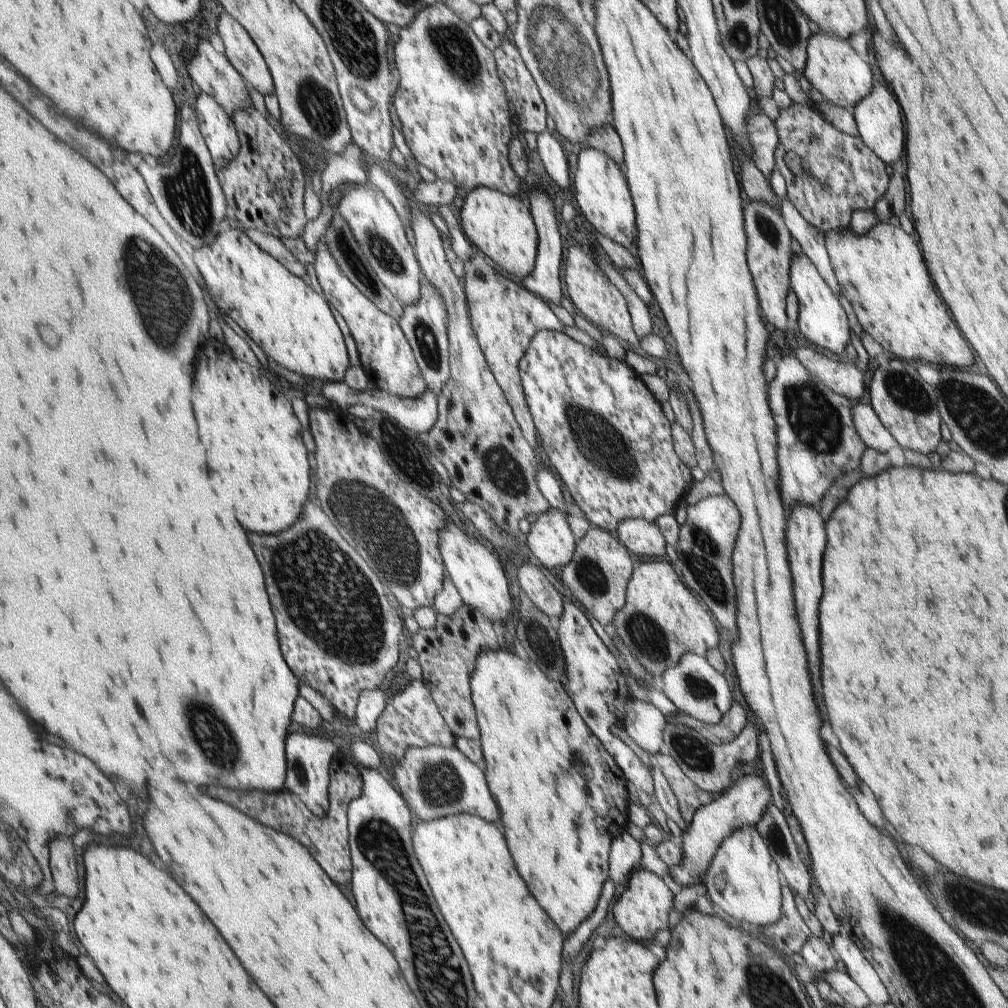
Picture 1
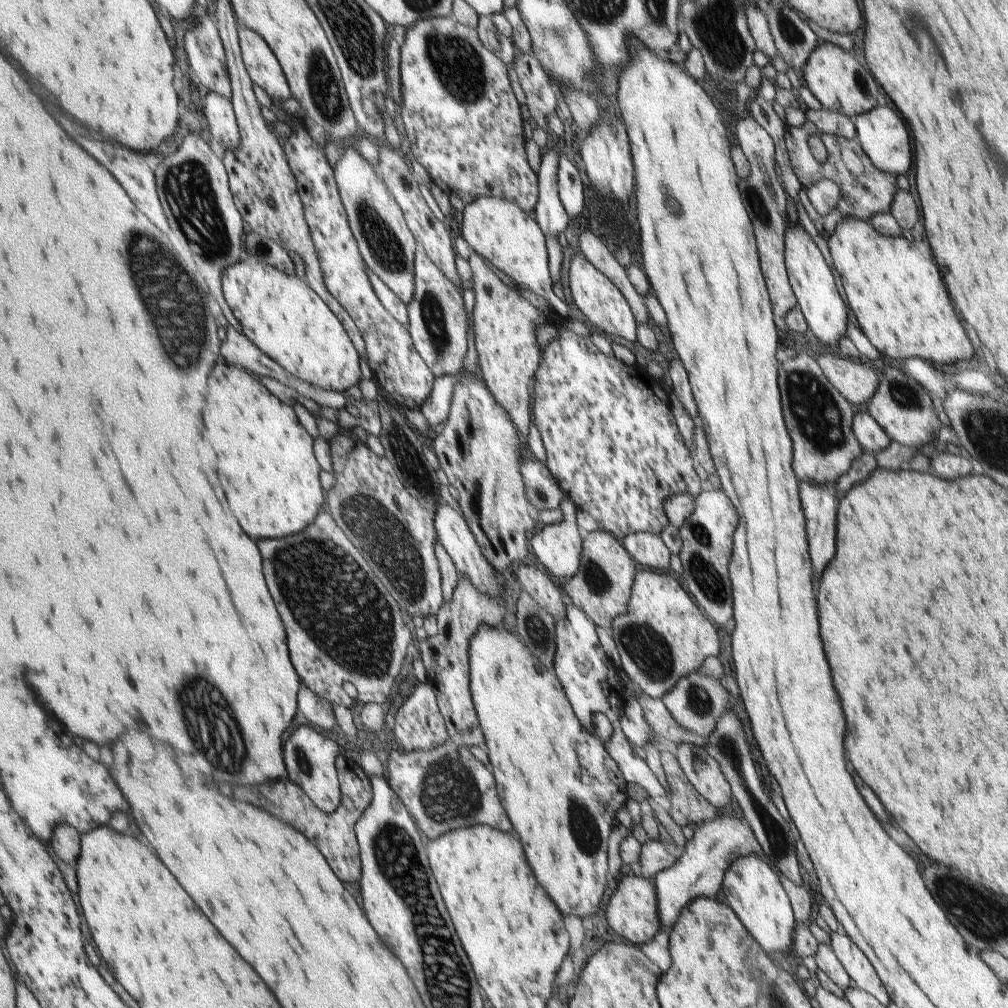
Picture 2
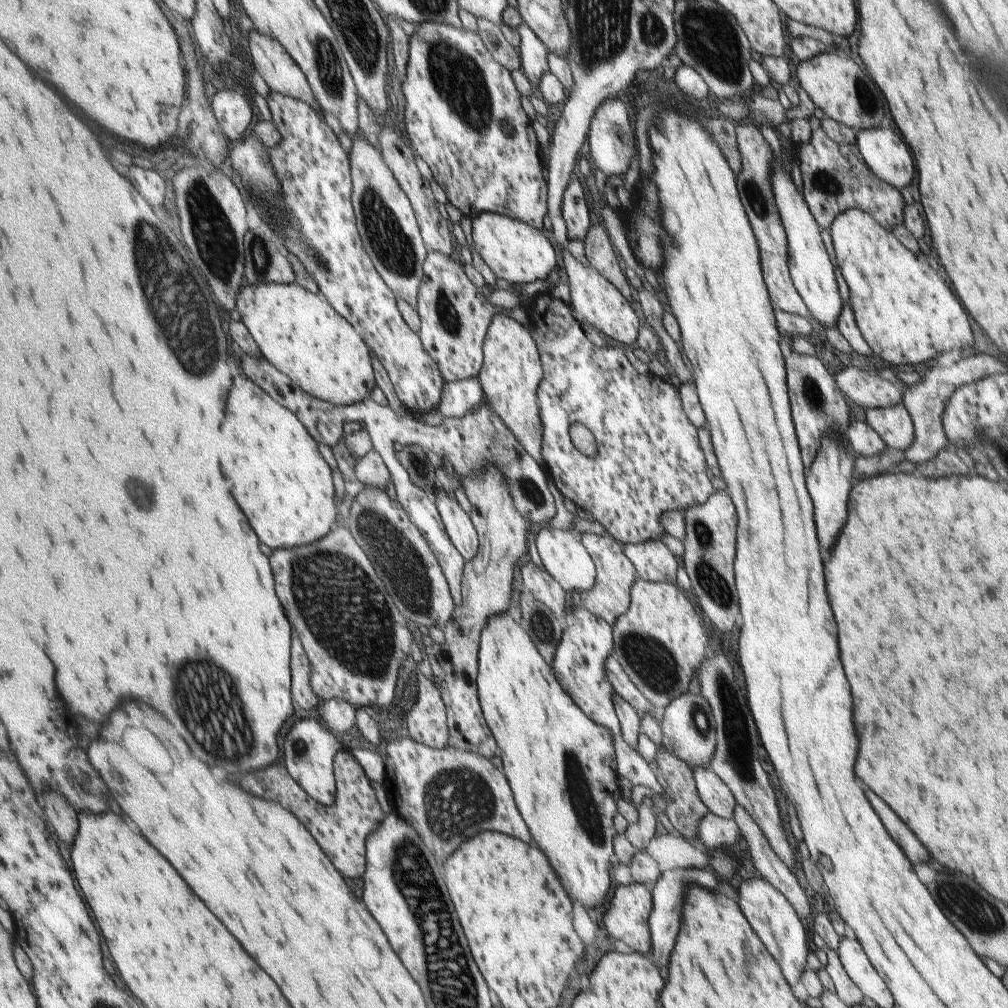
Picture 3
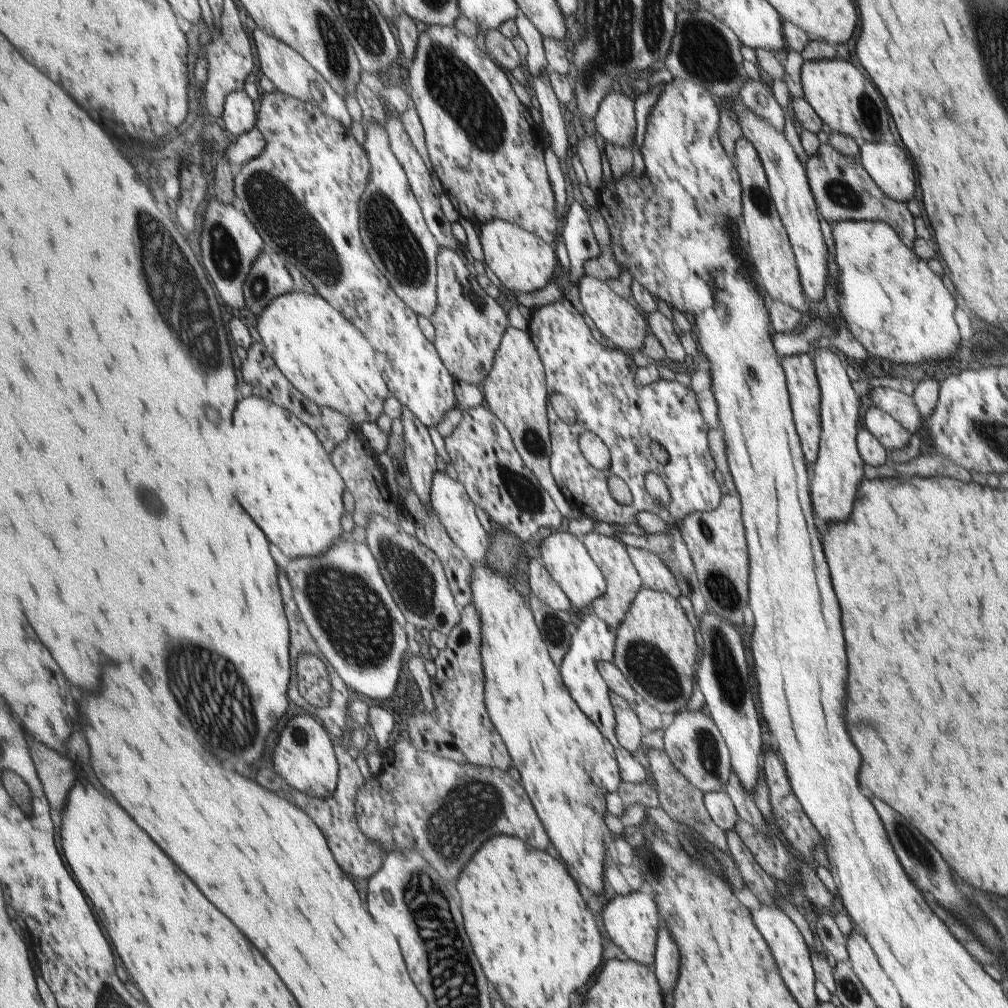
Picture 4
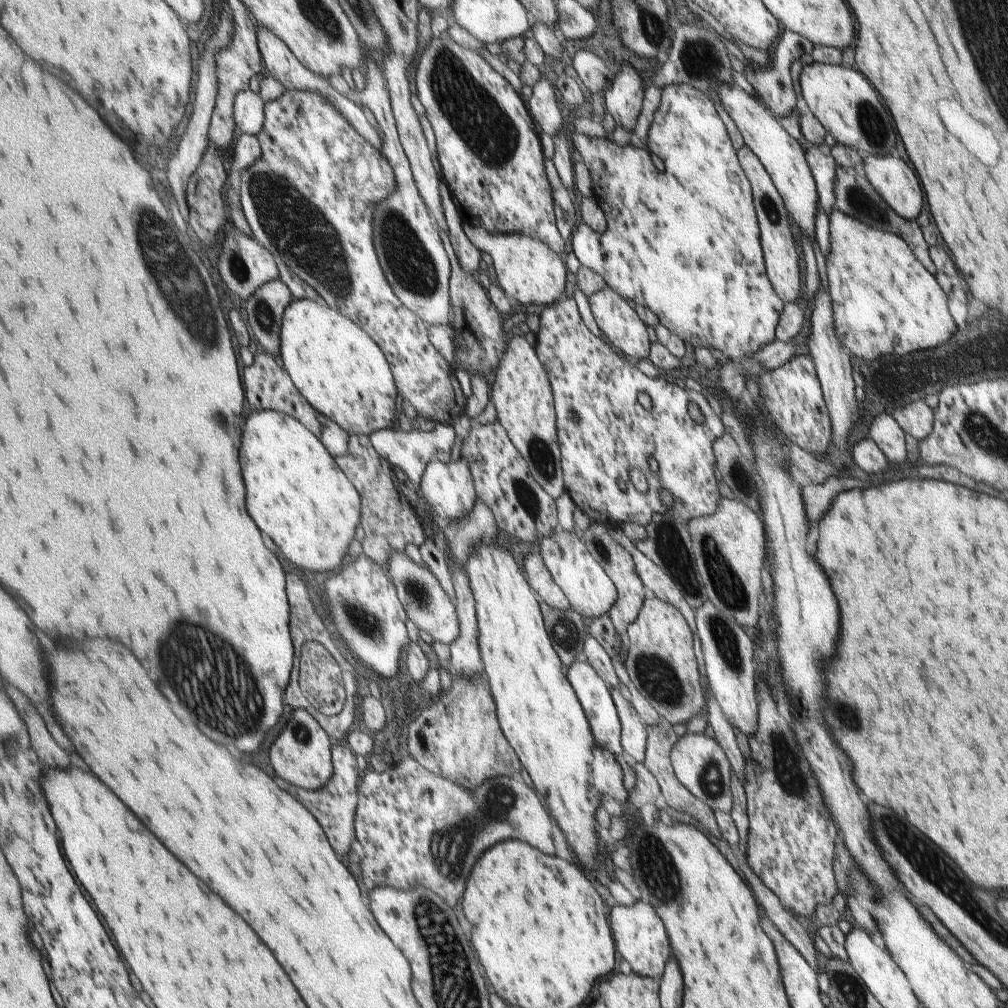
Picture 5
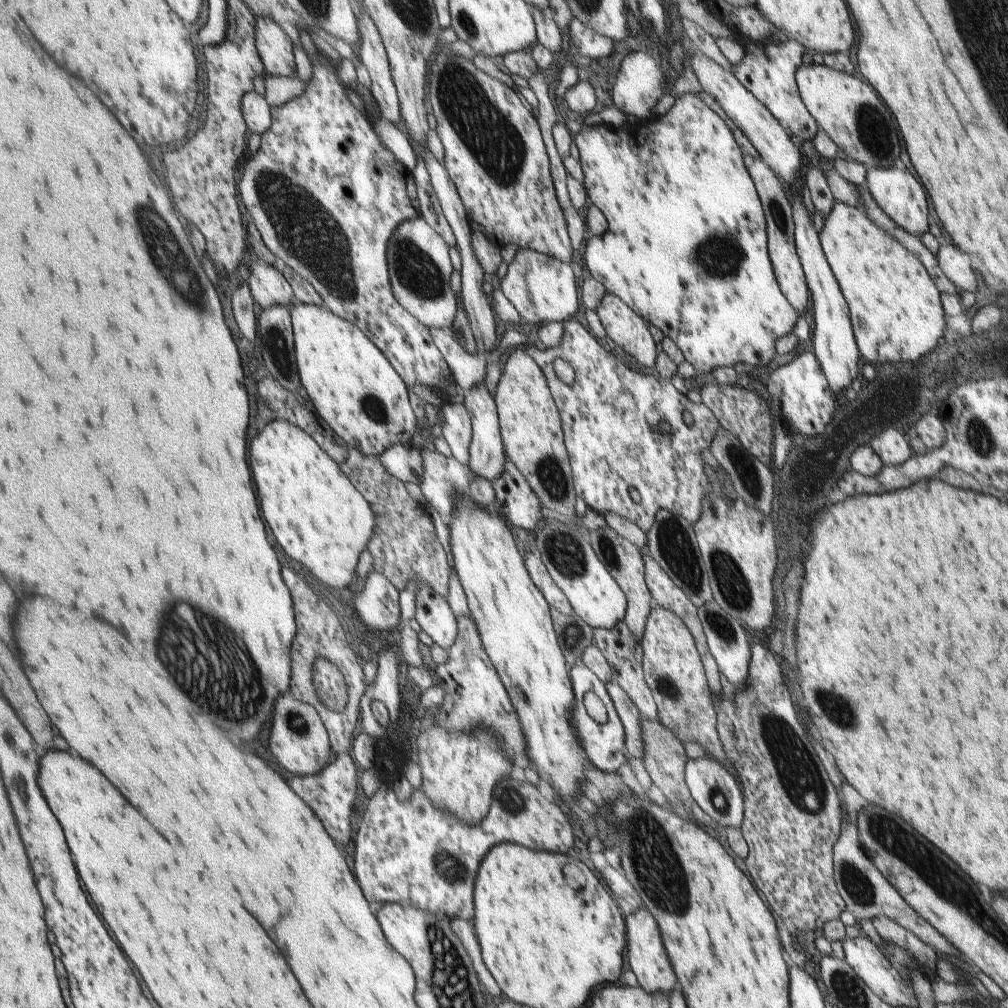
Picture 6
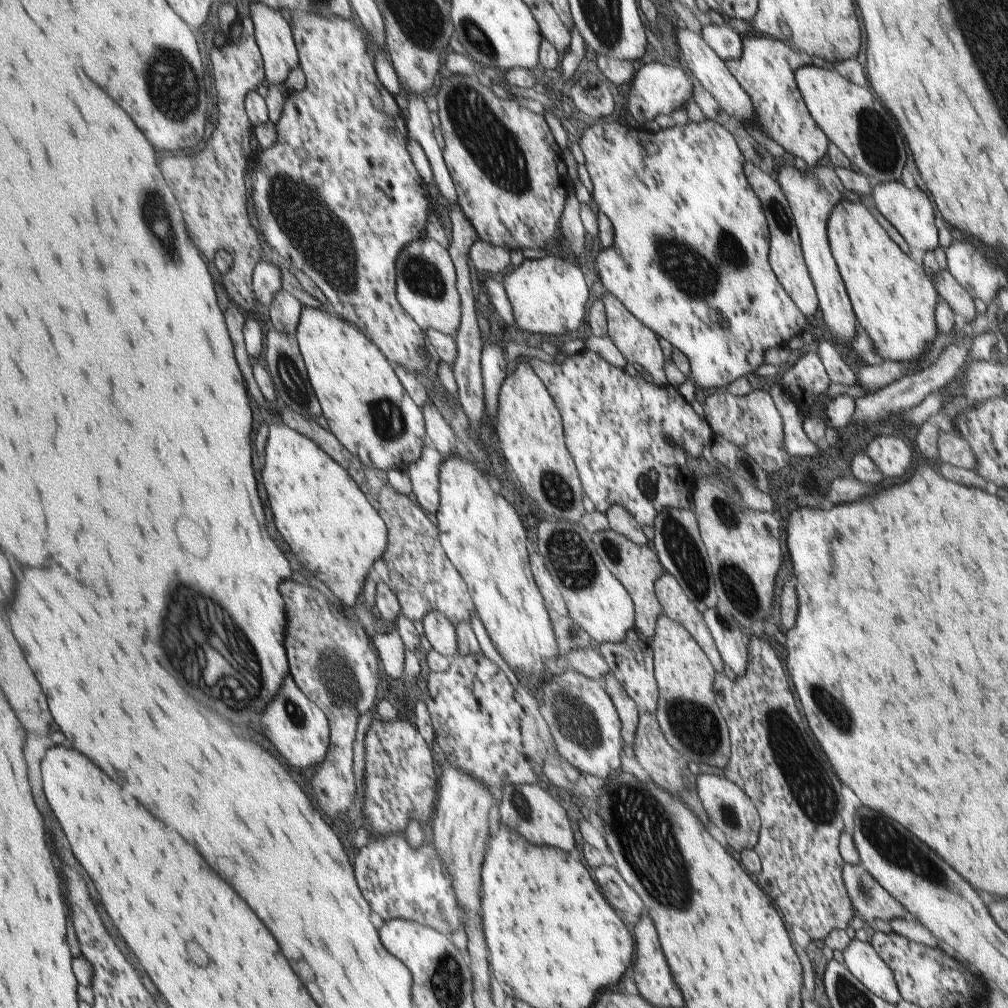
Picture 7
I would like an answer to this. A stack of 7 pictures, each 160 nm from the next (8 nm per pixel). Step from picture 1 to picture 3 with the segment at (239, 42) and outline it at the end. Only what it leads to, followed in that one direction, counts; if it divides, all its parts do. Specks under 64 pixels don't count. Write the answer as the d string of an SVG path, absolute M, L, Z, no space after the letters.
M257 29L249 31L248 46L254 69L267 81L273 91L305 101L320 113L323 112L306 72L299 66L294 56L275 38L261 34Z

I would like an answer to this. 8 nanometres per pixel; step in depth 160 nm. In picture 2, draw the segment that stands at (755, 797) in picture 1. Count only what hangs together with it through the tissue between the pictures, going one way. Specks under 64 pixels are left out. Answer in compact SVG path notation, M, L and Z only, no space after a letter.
M729 809L719 812L719 816L710 821L697 824L693 830L693 837L686 841L679 858L651 878L656 889L656 912L659 913L661 929L672 928L681 909L694 898L713 899L722 886L723 875L733 861L751 853L761 853L747 821L743 816L734 817Z

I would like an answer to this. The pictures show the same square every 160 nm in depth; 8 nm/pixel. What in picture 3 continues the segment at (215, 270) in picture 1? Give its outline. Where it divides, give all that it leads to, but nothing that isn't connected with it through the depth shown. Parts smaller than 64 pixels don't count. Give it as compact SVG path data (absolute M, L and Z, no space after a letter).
M245 283L237 304L262 356L306 393L345 406L372 398L378 386L372 352L360 332L323 293L313 294L297 283Z

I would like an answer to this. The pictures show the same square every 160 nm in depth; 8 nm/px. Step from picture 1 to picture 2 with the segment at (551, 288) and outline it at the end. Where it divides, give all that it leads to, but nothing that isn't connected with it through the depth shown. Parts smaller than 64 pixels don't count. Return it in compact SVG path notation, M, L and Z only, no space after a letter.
M557 147L543 152L540 178L539 200L535 206L535 220L541 226L547 240L549 268L553 284L559 283L561 264L563 264L563 246L557 242L559 233L565 232L574 221L565 209L560 198L560 158L562 153Z

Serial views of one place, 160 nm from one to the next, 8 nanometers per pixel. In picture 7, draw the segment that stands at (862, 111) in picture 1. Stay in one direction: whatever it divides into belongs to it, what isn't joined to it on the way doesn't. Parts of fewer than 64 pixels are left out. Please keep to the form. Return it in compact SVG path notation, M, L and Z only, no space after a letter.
M897 181L874 184L869 194L869 201L879 211L879 214L897 230L901 238L908 244L912 253L919 255L937 249L937 232L933 224L933 208L929 198L919 190L909 189Z

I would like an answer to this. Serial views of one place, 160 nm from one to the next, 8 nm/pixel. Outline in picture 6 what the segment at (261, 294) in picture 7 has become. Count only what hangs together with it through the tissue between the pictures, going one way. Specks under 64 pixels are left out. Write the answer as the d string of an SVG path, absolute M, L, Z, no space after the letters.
M246 281L233 292L232 308L234 320L241 334L251 343L257 338L257 326L259 313L255 312L255 297L250 287L250 282Z

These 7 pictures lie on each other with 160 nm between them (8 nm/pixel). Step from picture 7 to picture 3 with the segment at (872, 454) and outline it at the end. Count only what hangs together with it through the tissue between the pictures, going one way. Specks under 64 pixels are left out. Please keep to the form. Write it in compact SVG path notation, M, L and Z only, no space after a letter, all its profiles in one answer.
M903 402L887 408L867 407L865 422L885 446L904 451L914 439L914 428Z

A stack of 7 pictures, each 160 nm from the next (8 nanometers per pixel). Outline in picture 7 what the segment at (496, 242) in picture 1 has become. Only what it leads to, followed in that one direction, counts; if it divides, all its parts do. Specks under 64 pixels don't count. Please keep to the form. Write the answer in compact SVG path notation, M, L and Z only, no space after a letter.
M561 257L525 259L521 266L504 276L503 283L514 310L515 326L525 335L530 333L554 339L583 326L591 294L577 262Z

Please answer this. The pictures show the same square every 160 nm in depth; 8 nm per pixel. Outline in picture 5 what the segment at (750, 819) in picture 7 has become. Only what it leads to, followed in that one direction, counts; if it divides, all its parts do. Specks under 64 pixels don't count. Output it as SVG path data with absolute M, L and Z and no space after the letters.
M685 733L672 746L669 756L674 775L697 800L705 803L712 811L729 813L732 810L731 765L715 739L707 738L703 733Z

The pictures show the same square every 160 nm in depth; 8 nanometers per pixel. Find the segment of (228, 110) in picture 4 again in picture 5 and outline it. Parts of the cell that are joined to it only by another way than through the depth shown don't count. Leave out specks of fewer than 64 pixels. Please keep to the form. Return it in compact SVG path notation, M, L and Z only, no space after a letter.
M241 91L236 96L236 123L242 133L258 135L264 130L266 121L266 102L260 93Z

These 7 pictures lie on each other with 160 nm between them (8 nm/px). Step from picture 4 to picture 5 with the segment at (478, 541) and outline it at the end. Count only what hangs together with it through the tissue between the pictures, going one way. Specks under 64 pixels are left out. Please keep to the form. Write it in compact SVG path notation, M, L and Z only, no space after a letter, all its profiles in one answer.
M462 455L456 461L448 463L443 463L438 459L431 461L422 477L421 490L432 510L443 522L451 522L452 520L463 522L464 516L473 510L476 500L479 498L471 460Z

